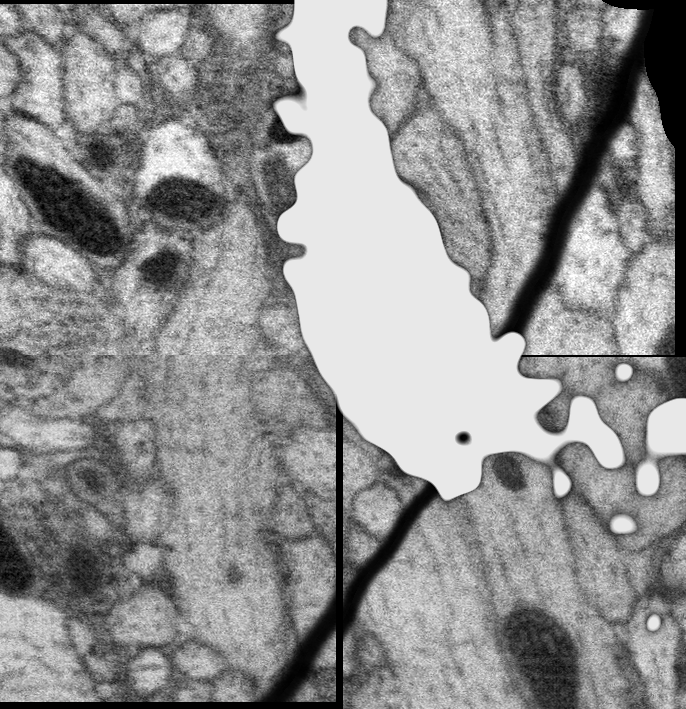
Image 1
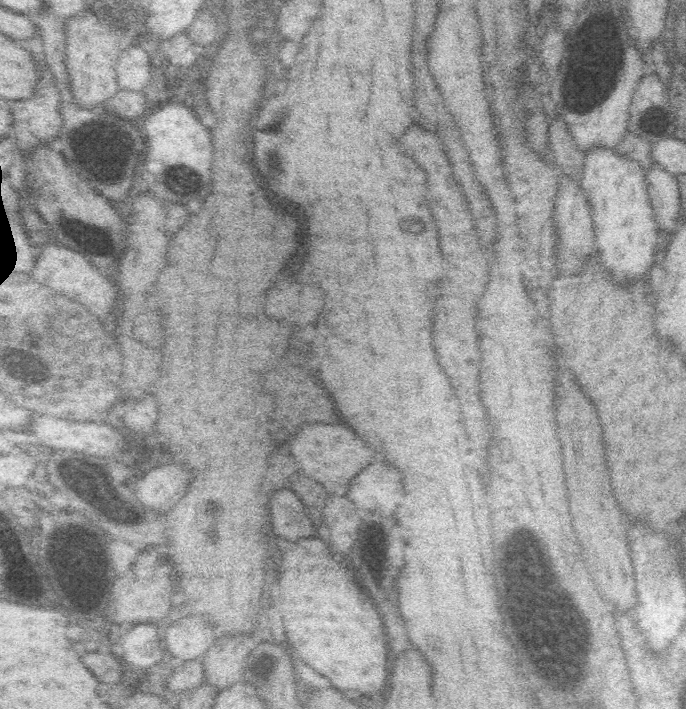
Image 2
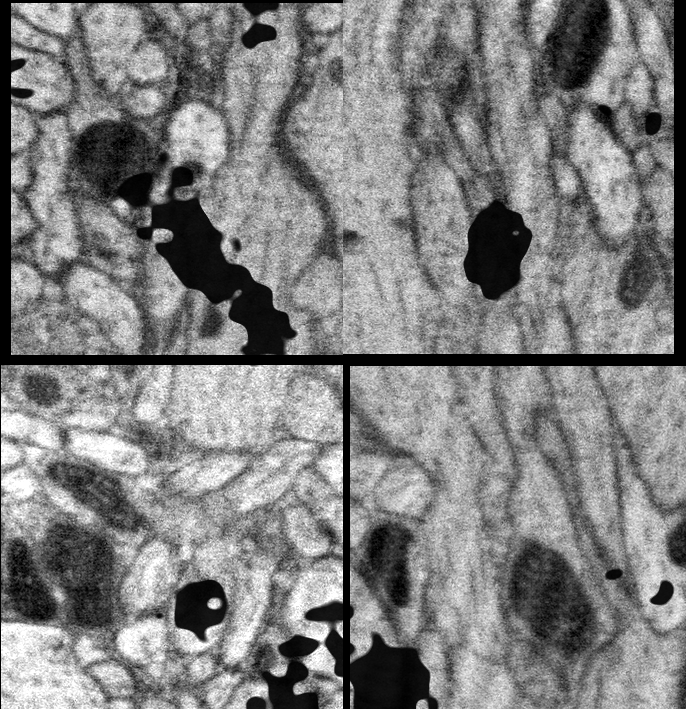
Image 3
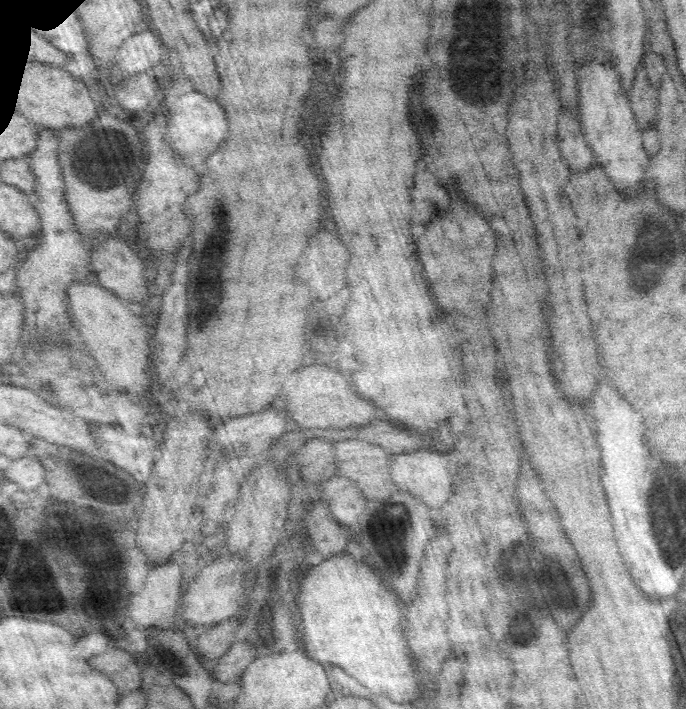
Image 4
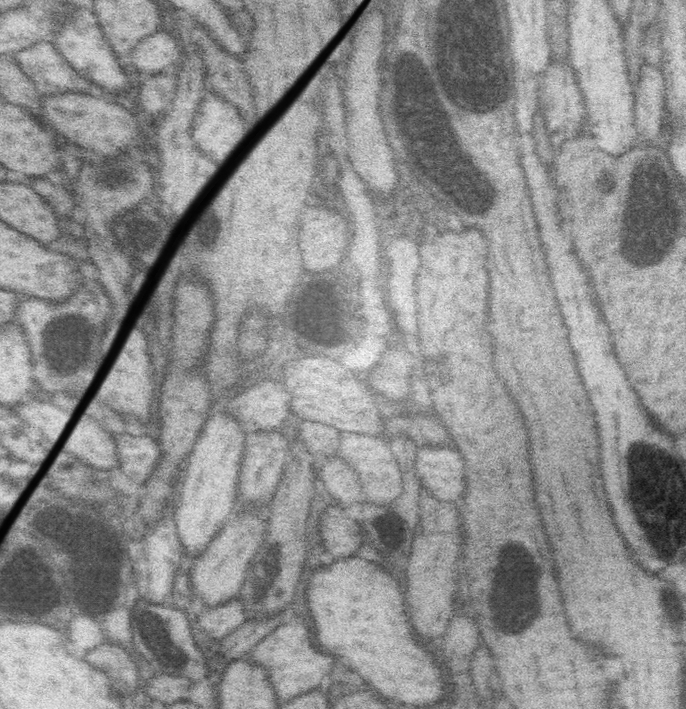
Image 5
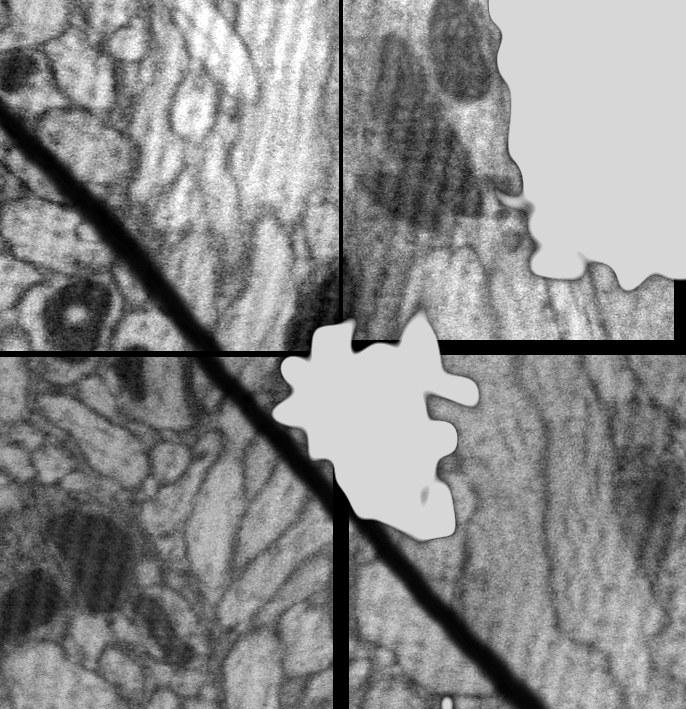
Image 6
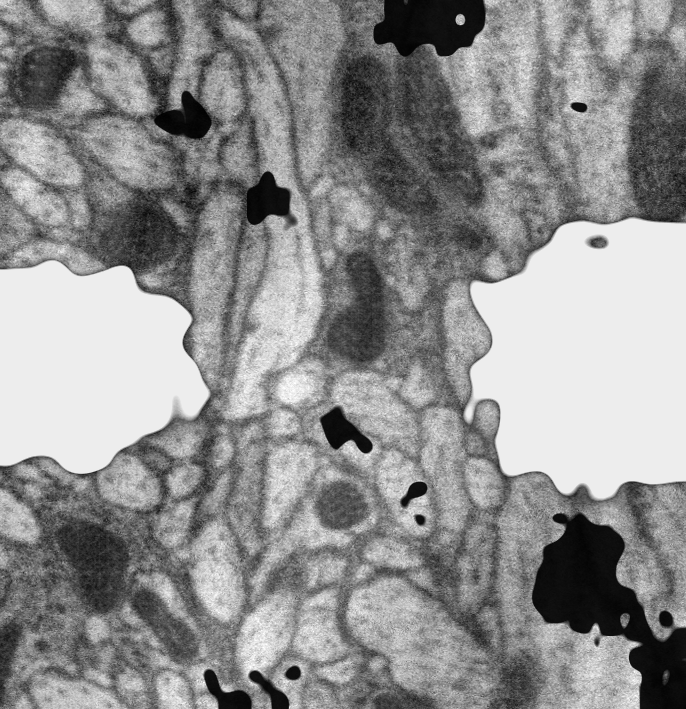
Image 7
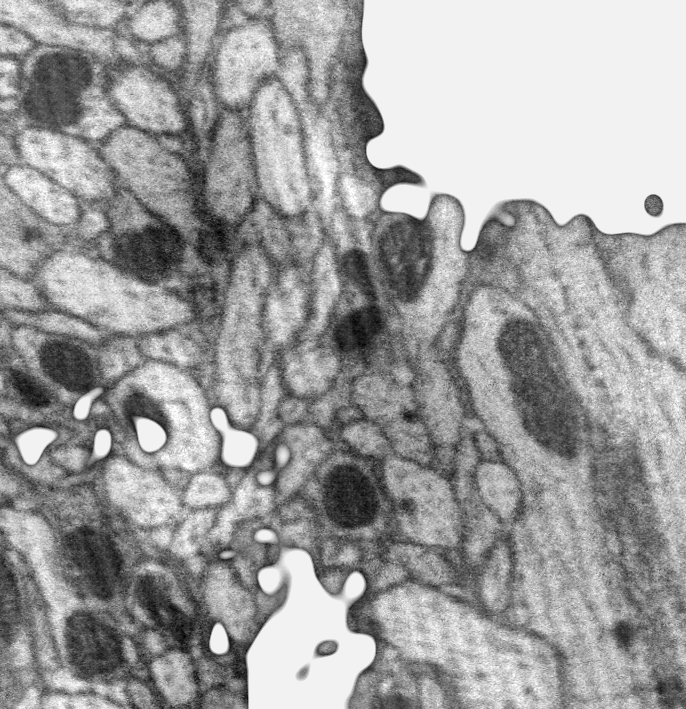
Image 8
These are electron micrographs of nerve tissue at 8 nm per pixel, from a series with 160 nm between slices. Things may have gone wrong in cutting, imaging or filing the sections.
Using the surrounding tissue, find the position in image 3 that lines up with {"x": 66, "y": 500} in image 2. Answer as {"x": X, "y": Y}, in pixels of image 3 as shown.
{"x": 67, "y": 510}

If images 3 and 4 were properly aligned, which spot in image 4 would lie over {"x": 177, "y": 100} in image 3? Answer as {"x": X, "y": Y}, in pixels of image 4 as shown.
{"x": 166, "y": 98}

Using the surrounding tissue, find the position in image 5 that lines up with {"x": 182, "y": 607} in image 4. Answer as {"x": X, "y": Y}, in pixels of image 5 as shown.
{"x": 173, "y": 601}

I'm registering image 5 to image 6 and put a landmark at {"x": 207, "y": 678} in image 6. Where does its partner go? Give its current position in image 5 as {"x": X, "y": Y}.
{"x": 204, "y": 677}

